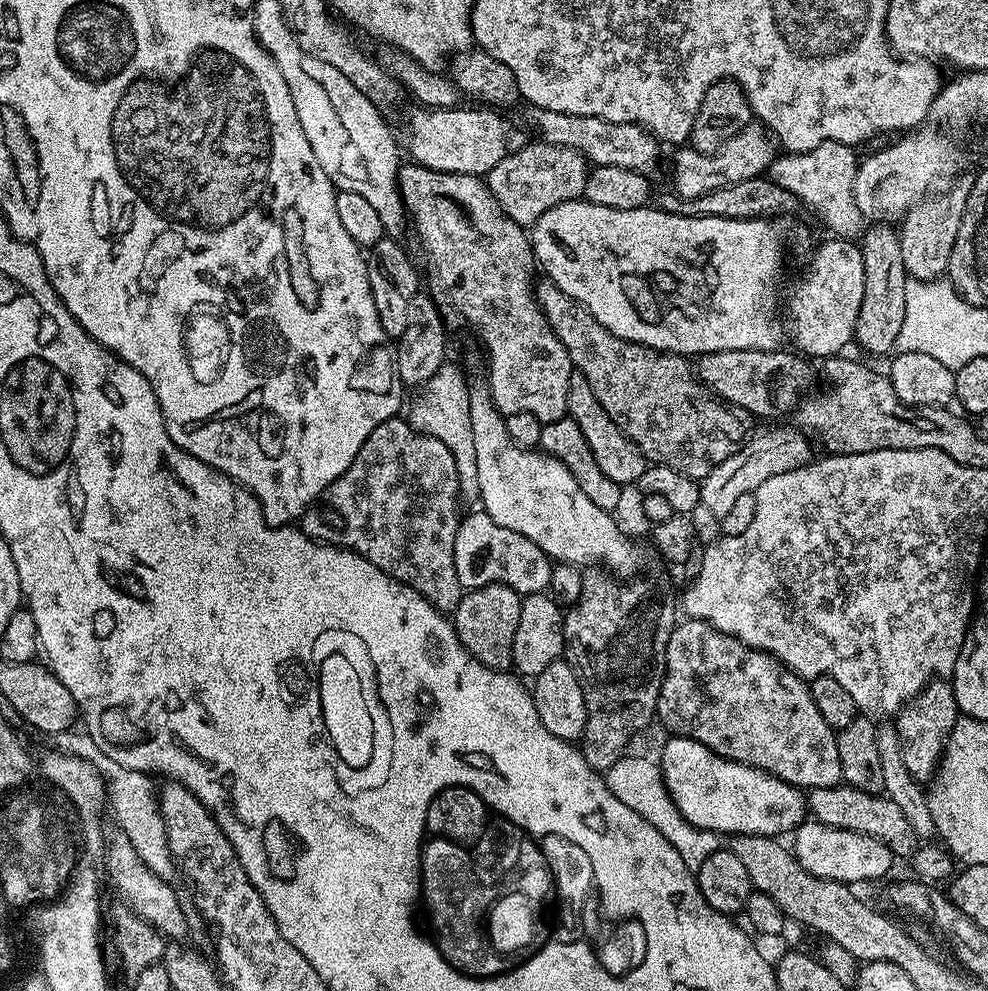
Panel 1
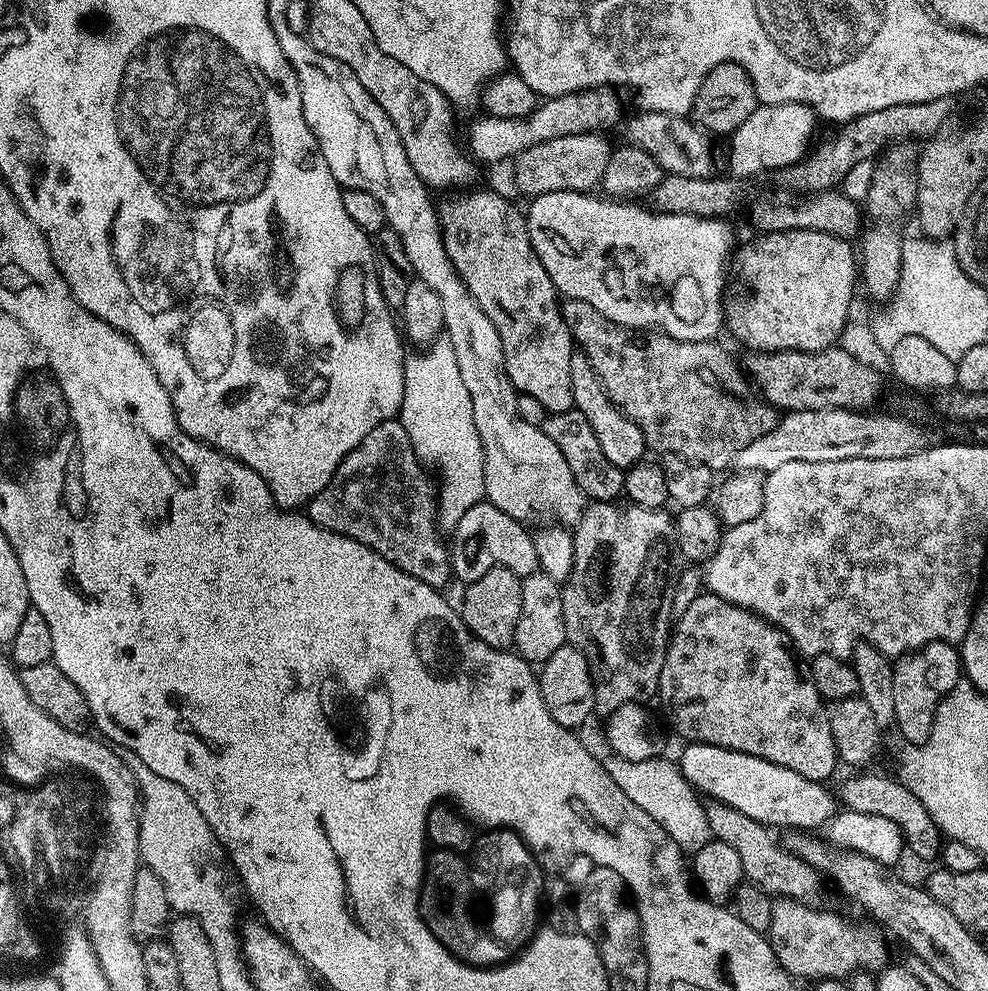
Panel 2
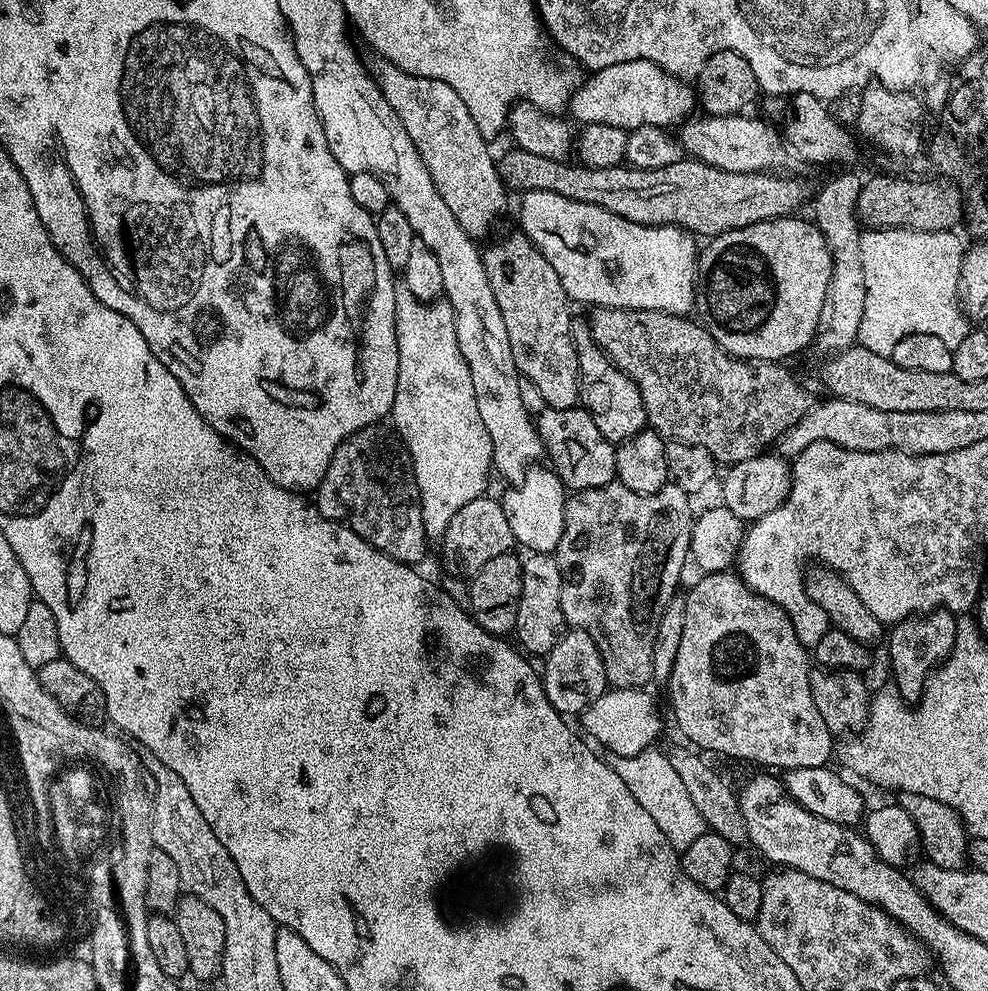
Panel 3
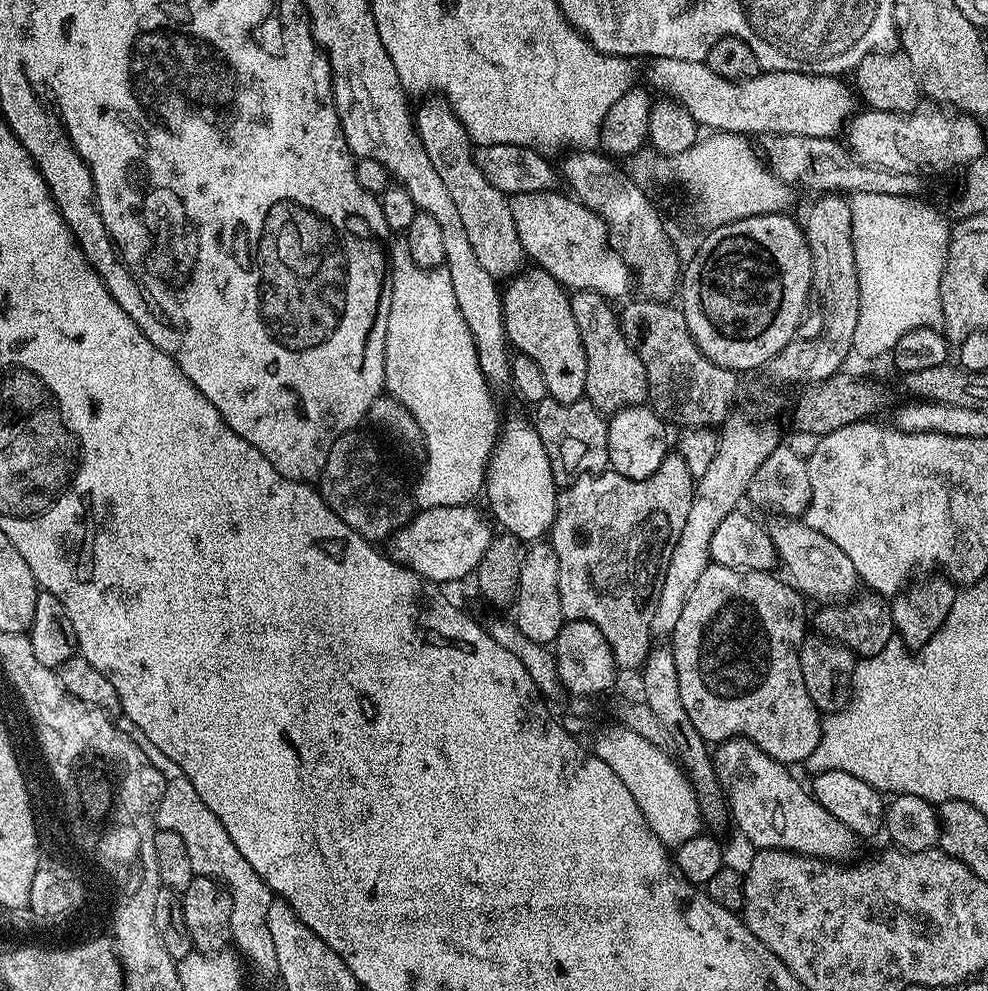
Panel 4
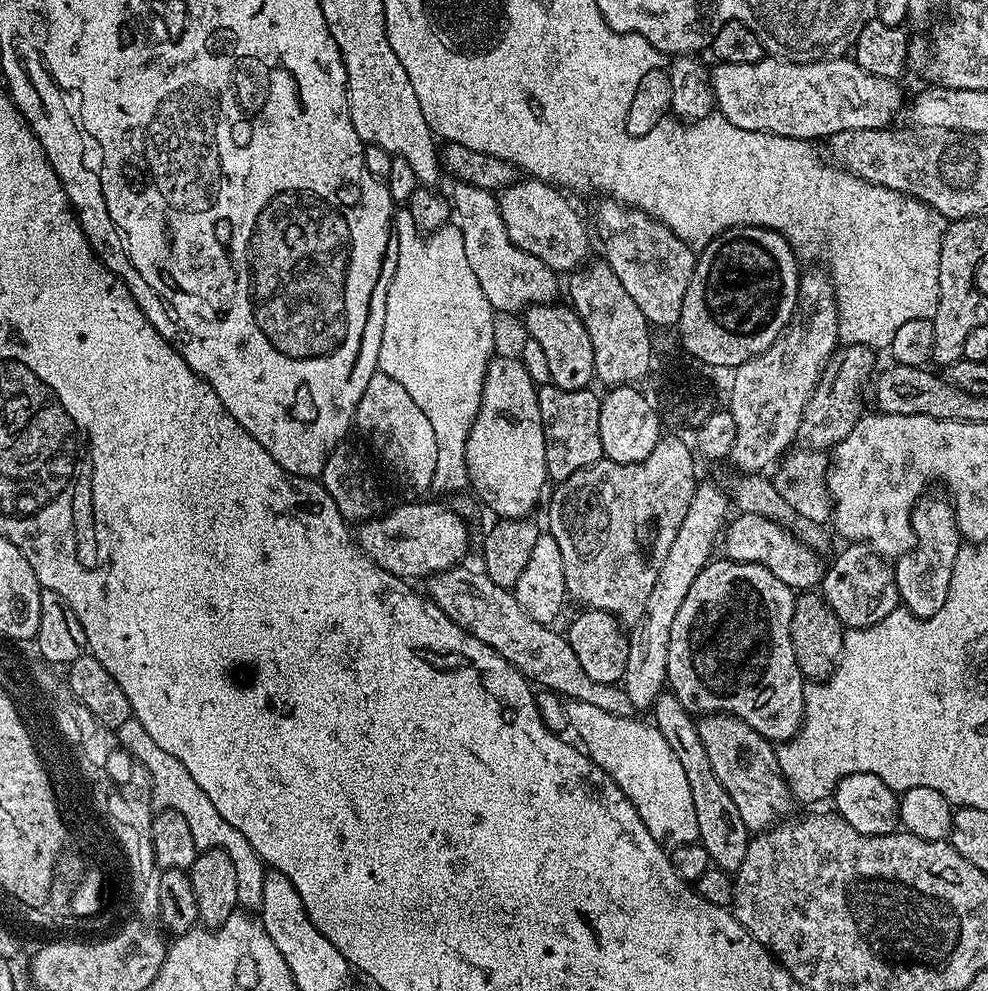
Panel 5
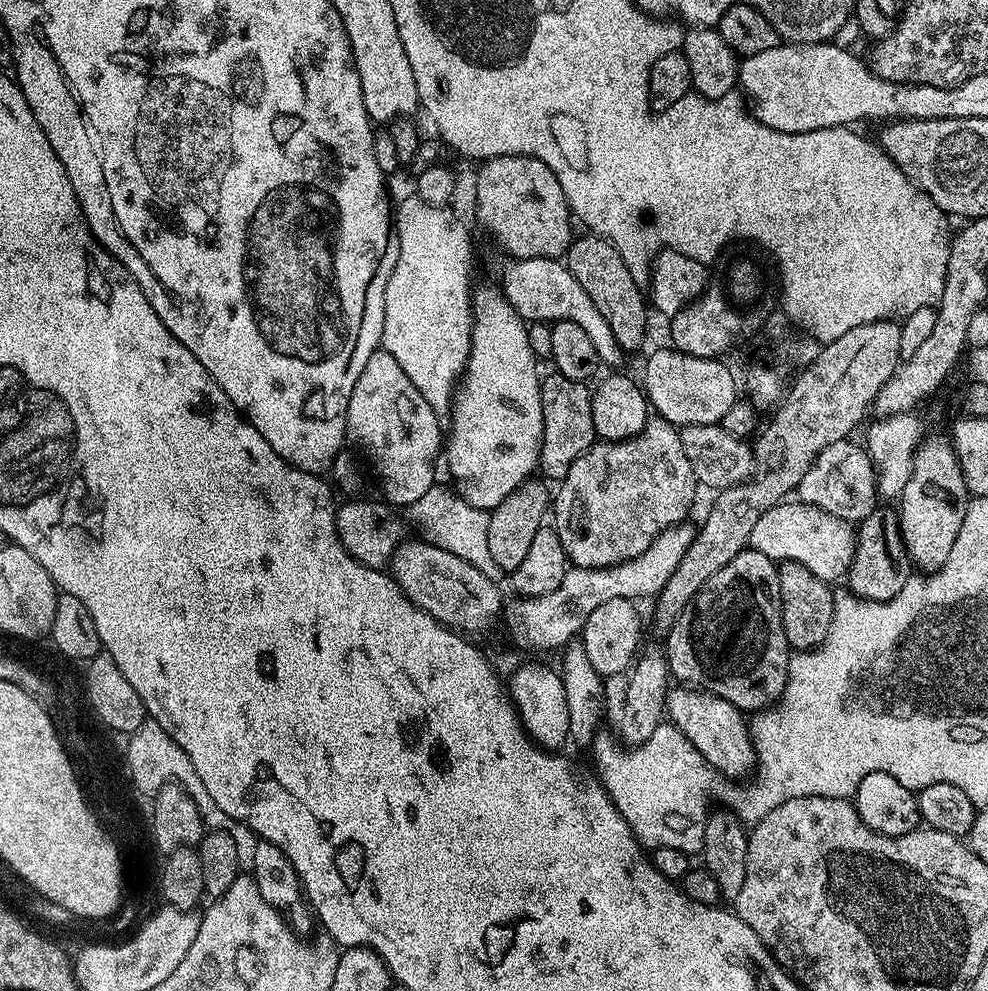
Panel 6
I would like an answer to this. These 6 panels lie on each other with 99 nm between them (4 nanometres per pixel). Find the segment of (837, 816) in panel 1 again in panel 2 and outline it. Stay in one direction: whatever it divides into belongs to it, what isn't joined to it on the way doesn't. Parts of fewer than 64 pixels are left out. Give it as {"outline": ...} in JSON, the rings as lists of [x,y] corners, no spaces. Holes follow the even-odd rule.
{"outline":[[[865,771],[863,774],[852,774],[849,780],[844,780],[838,788],[838,800],[849,812],[858,814],[879,814],[881,818],[890,818],[898,830],[902,830],[907,851],[912,852],[920,860],[936,860],[942,847],[942,833],[936,826],[936,821],[930,818],[930,810],[914,798],[914,794],[899,779],[891,780],[888,776],[879,776],[876,772]]]}

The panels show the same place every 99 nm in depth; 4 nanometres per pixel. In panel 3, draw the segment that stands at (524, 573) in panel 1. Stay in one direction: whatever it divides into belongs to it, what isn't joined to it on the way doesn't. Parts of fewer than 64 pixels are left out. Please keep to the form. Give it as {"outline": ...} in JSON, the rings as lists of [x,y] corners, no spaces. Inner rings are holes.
{"outline":[[[491,495],[479,496],[474,502],[462,506],[454,518],[446,526],[444,539],[439,541],[440,556],[444,559],[444,568],[452,576],[471,578],[490,558],[498,558],[498,554],[513,551],[514,541],[510,522],[506,522],[504,505],[499,499],[491,500]]]}

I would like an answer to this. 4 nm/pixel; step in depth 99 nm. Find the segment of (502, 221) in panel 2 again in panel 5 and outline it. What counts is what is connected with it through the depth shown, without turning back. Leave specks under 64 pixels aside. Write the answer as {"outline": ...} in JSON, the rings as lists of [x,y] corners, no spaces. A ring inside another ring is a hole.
{"outline":[[[567,303],[531,304],[522,313],[527,339],[538,342],[546,353],[550,365],[550,378],[562,390],[582,390],[593,383],[594,342],[590,342],[590,334],[586,334],[586,326],[578,318],[578,314]]]}

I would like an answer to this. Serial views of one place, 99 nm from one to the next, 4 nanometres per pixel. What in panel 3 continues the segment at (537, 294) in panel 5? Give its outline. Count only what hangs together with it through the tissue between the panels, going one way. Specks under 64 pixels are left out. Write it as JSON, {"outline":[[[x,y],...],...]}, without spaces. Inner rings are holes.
{"outline":[[[383,58],[373,59],[370,74],[376,79],[376,85],[382,90],[386,102],[390,102],[390,110],[398,114],[398,122],[406,126],[406,134],[410,134],[410,142],[418,150],[422,162],[426,162],[426,170],[430,178],[434,178],[434,186],[438,186],[438,194],[442,194],[442,202],[450,206],[454,218],[458,218],[458,226],[466,230],[473,238],[481,238],[492,228],[492,223],[499,218],[507,206],[508,200],[504,183],[500,181],[500,170],[497,157],[492,157],[488,149],[489,141],[478,130],[474,118],[470,118],[470,110],[466,110],[466,102],[458,98],[458,90],[454,86],[446,86],[446,82],[438,82],[438,78],[422,78],[418,74],[406,74],[398,66]]]}

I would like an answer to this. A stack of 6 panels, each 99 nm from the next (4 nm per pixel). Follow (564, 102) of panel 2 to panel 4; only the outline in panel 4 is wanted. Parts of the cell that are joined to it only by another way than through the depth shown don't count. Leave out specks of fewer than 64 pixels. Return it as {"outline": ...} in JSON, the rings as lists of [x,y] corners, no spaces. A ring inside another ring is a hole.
{"outline":[[[657,56],[651,61],[652,64],[648,68],[648,81],[646,81],[647,87],[651,89],[653,93],[664,92],[665,97],[671,98],[676,103],[681,104],[695,119],[697,125],[701,129],[711,130],[712,132],[738,132],[741,134],[753,134],[752,132],[760,132],[759,134],[771,134],[777,136],[778,134],[802,134],[803,136],[809,136],[810,138],[822,138],[823,136],[835,137],[836,131],[843,129],[847,125],[848,121],[852,119],[854,113],[858,108],[858,96],[854,91],[851,83],[843,84],[845,81],[839,76],[813,76],[811,72],[766,72],[760,71],[756,76],[751,76],[745,80],[727,80],[722,78],[718,74],[714,74],[714,70],[710,70],[710,66],[707,62],[702,60],[683,60],[682,58],[666,58],[665,56]]]}

